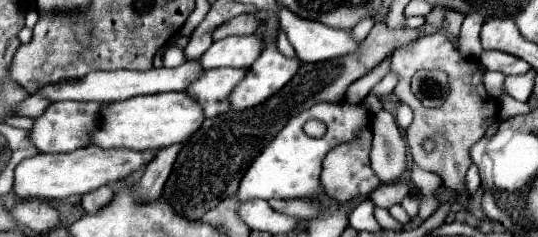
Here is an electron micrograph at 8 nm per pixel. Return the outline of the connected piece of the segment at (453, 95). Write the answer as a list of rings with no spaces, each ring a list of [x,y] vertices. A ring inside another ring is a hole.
[[[433,33],[421,37],[409,47],[397,49],[391,57],[391,71],[399,75],[399,83],[393,93],[401,103],[407,103],[415,115],[413,123],[407,127],[407,143],[413,161],[421,169],[437,173],[443,185],[453,189],[459,195],[461,205],[467,207],[463,183],[465,173],[471,165],[469,147],[485,135],[485,131],[495,123],[499,115],[497,99],[491,97],[483,87],[483,75],[487,69],[479,63],[479,59],[463,57],[447,37],[443,37],[441,33]],[[413,69],[443,69],[449,75],[451,91],[441,109],[425,109],[423,105],[419,105],[419,99],[409,89],[409,77],[413,77]]]

